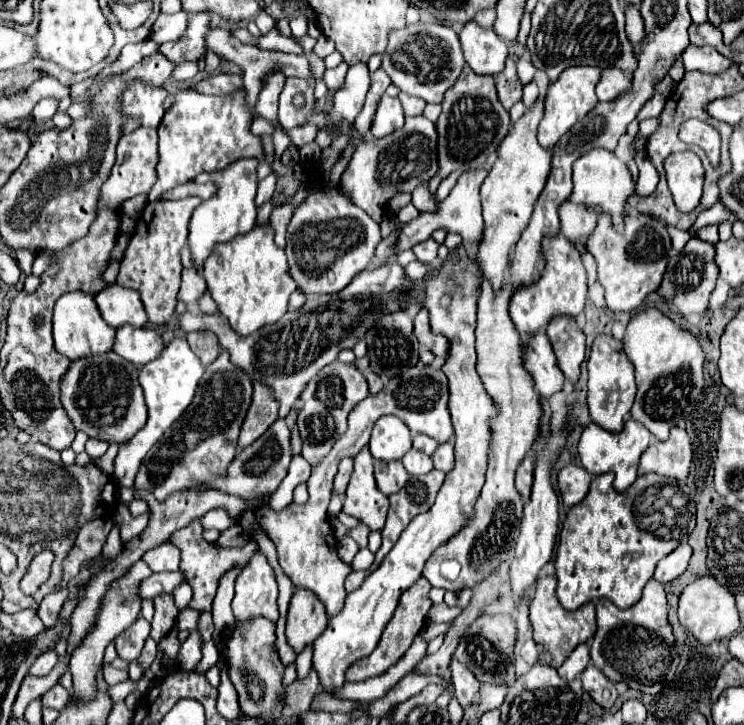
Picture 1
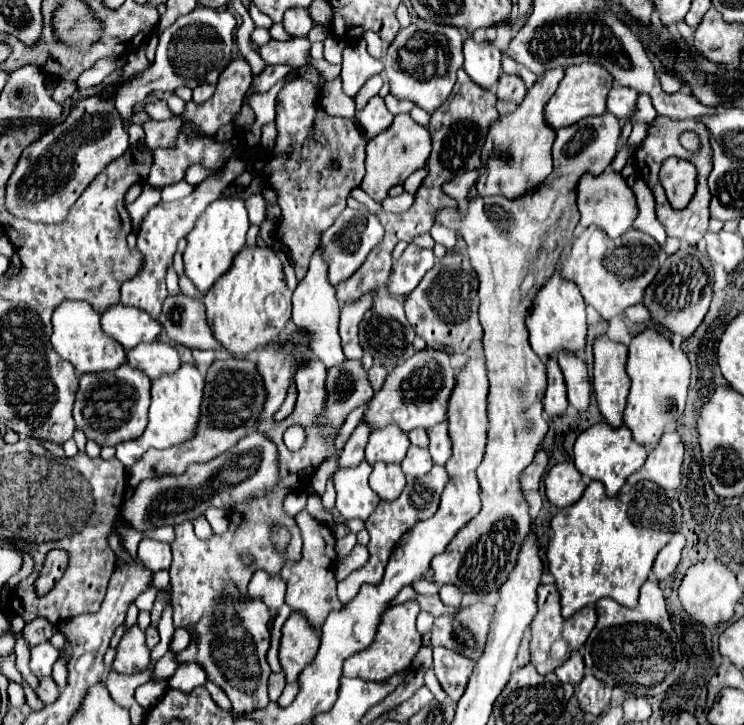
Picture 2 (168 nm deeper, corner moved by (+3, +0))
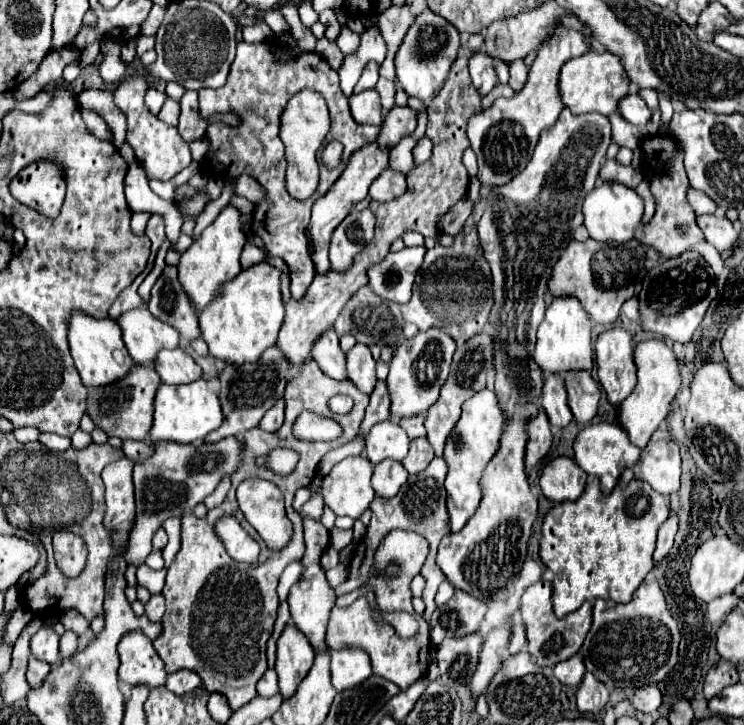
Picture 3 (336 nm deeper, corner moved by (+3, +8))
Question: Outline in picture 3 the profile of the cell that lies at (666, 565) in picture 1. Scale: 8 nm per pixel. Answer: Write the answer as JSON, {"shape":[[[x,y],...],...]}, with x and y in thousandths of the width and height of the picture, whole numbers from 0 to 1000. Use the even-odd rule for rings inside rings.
{"shape":[[[898,712],[898,717],[884,731],[884,748],[882,748],[882,759],[879,759],[879,772],[882,775],[887,775],[901,761],[909,734],[911,734],[911,714]]]}

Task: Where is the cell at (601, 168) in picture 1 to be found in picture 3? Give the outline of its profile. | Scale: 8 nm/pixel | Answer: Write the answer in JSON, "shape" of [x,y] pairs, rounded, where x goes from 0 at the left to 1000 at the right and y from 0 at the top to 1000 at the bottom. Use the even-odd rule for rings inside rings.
{"shape":[[[804,251],[804,257],[790,268],[785,276],[785,312],[790,314],[790,323],[796,331],[820,331],[820,334],[841,334],[852,328],[852,320],[863,303],[866,295],[866,279],[860,279],[860,270],[836,254],[817,254]]]}

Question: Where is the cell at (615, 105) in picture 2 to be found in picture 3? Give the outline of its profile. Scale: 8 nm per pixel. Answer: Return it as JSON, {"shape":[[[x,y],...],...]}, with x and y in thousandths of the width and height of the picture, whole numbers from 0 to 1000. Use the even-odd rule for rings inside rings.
{"shape":[[[847,127],[844,132],[839,132],[833,138],[833,146],[831,146],[831,154],[833,160],[847,168],[849,174],[866,174],[874,168],[876,163],[876,152],[868,146],[868,141],[855,130],[855,127]]]}

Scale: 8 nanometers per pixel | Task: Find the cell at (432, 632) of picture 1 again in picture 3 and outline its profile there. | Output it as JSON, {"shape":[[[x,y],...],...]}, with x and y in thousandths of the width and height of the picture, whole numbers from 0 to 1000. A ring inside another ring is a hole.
{"shape":[[[613,814],[610,822],[597,833],[589,836],[581,847],[581,886],[589,888],[597,883],[597,877],[624,877],[624,874],[634,874],[634,869],[642,869],[648,855],[653,850],[653,833],[634,825],[632,819],[626,819],[624,814]]]}

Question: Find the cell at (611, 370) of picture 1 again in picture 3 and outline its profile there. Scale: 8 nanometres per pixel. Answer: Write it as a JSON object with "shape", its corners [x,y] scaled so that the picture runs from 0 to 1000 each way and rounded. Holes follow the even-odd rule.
{"shape":[[[825,450],[809,458],[798,474],[804,524],[820,557],[833,557],[855,532],[852,480],[847,458]]]}

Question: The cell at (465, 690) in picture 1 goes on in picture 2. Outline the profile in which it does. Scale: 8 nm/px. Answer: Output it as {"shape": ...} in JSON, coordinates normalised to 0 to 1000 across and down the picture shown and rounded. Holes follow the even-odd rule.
{"shape":[[[583,894],[586,935],[610,968],[616,968],[618,957],[624,957],[624,946],[629,943],[634,921],[637,913],[632,908],[624,908],[621,902],[613,902],[602,894]]]}

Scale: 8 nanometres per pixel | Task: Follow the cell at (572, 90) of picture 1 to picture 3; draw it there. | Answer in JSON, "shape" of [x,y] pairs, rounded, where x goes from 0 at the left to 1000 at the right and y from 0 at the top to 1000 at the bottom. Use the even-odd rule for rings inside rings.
{"shape":[[[788,72],[782,77],[774,77],[763,83],[755,91],[753,99],[753,132],[755,141],[769,152],[769,157],[788,157],[788,154],[804,154],[804,157],[823,157],[831,152],[833,135],[839,135],[847,127],[847,108],[841,102],[841,94],[833,83],[833,77],[823,72]]]}

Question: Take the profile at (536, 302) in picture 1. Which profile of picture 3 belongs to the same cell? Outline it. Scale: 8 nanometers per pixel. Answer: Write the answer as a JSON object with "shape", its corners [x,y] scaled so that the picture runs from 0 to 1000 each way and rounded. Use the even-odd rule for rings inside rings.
{"shape":[[[745,411],[734,425],[731,444],[723,452],[718,477],[720,502],[728,508],[728,516],[750,513],[774,513],[796,510],[796,480],[793,480],[793,439],[780,425],[774,411]]]}

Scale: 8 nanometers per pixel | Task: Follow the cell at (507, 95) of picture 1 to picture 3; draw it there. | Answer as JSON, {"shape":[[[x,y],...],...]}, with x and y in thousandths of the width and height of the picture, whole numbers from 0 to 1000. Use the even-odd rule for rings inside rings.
{"shape":[[[694,83],[685,88],[685,113],[683,116],[691,127],[699,127],[704,121],[704,116],[710,110],[710,99],[712,99],[712,94],[704,88],[704,83]]]}

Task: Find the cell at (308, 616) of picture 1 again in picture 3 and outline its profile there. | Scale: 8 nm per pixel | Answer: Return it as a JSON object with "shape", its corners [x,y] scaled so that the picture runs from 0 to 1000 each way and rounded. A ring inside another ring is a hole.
{"shape":[[[387,861],[374,883],[374,908],[371,908],[371,930],[376,960],[382,966],[392,963],[401,952],[401,943],[409,938],[414,924],[422,916],[422,897],[414,891],[414,880],[409,880],[398,863]]]}

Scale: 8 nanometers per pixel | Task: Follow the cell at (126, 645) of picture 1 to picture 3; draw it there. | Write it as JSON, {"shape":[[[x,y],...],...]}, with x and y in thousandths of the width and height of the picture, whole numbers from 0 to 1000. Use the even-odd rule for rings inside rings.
{"shape":[[[188,872],[167,877],[159,888],[161,921],[159,932],[175,946],[199,946],[202,952],[223,943],[223,924],[215,905],[204,891],[202,880],[194,880]]]}

